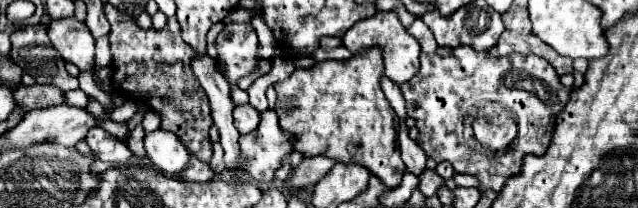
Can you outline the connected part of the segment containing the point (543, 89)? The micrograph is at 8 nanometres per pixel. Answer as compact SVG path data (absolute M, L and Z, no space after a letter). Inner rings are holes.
M438 47L436 53L420 55L420 71L416 73L414 79L410 79L408 83L404 83L400 87L402 97L406 101L406 113L408 117L416 119L416 127L418 127L418 137L416 143L424 149L426 157L438 161L448 161L456 173L468 173L480 179L480 191L492 189L492 191L502 191L502 187L506 185L506 181L514 175L518 175L520 171L520 159L528 153L546 153L550 137L552 137L552 129L554 129L554 121L556 115L564 109L564 105L568 103L568 95L572 93L570 89L566 89L560 83L558 73L554 71L554 67L538 57L538 55L518 55L512 53L508 57L492 57L490 53L476 53L472 47ZM492 93L500 93L498 95L498 103L502 103L506 109L510 109L516 115L518 121L518 135L516 139L510 143L510 147L506 151L498 151L498 153L488 153L488 151L472 151L470 145L466 143L466 139L462 137L460 131L456 131L456 119L460 119L460 113L464 115L468 111L468 107L476 105L486 105L490 101L490 97L494 97Z

